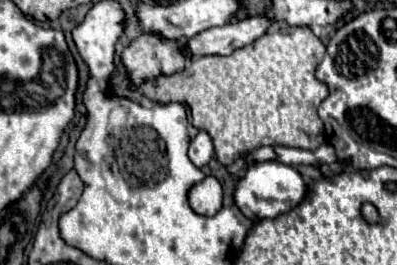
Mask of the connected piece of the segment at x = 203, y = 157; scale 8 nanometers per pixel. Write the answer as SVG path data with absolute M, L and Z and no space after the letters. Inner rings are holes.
M199 131L189 145L189 159L197 167L205 167L214 156L214 146L211 137L205 131Z

